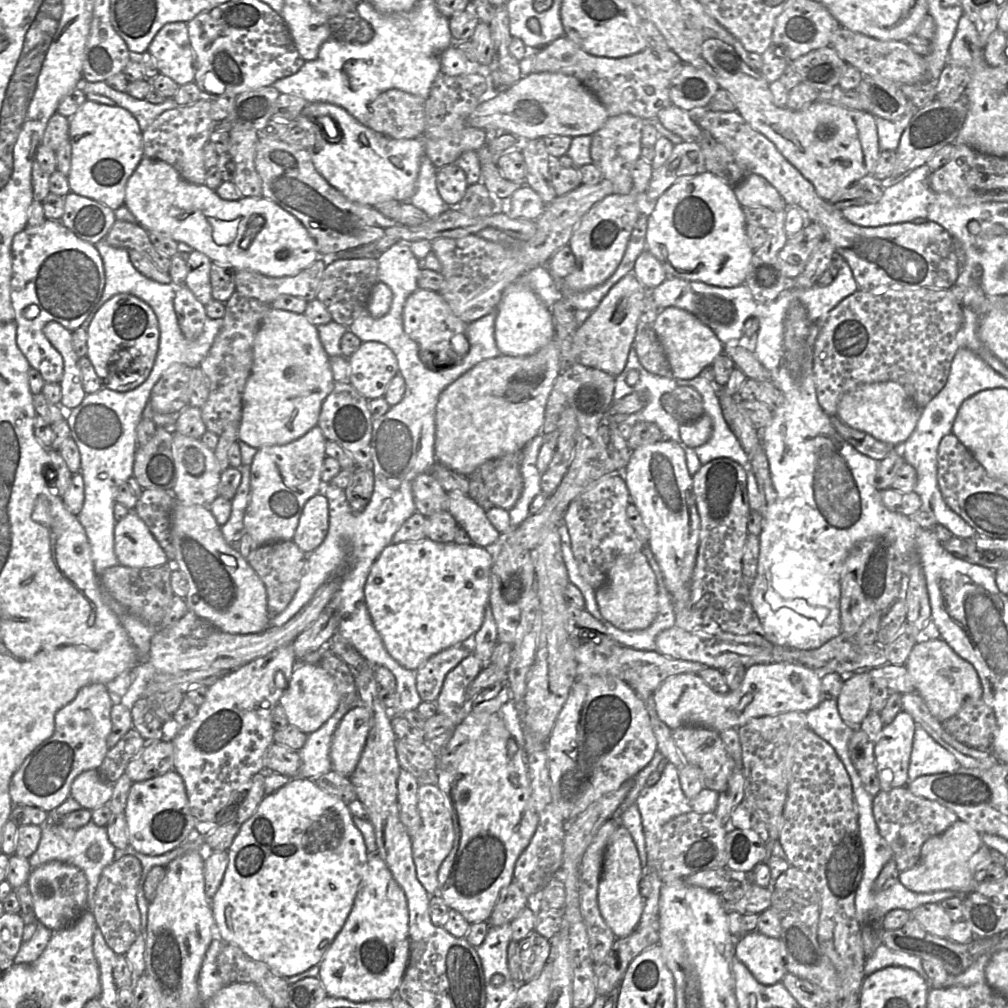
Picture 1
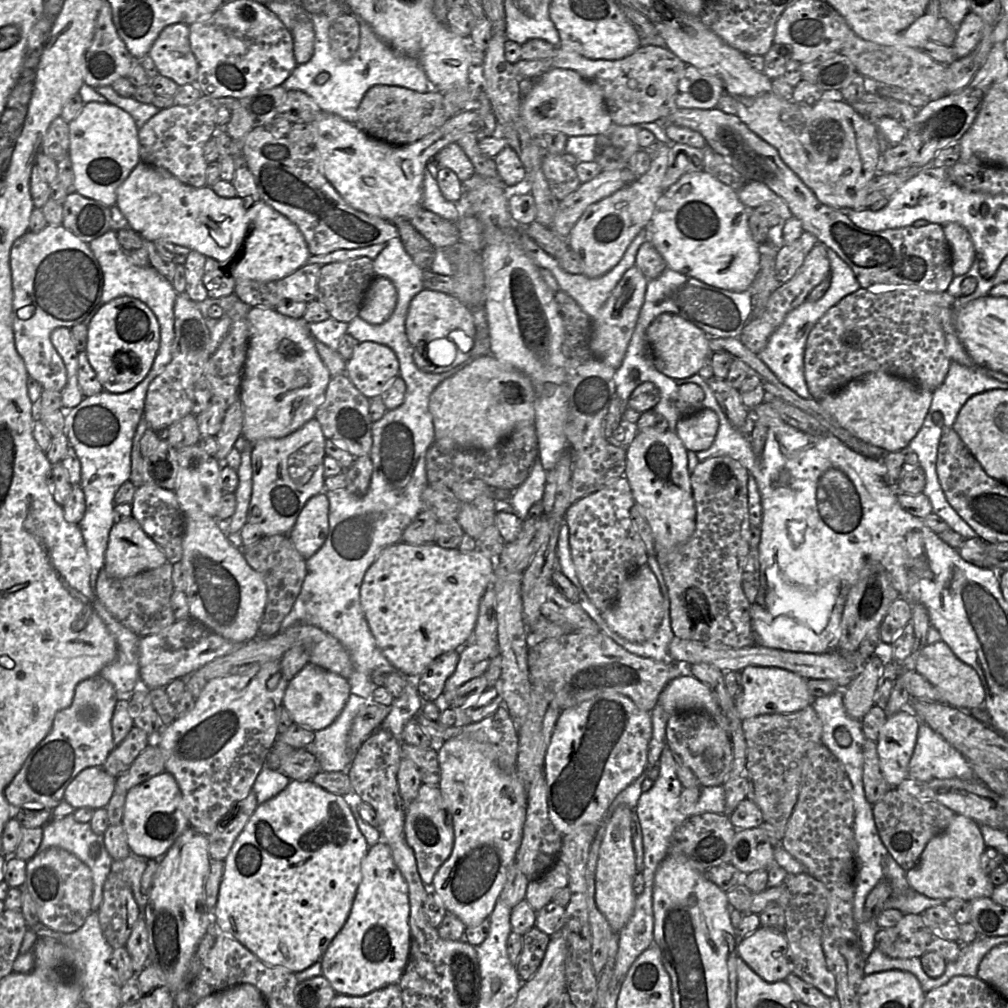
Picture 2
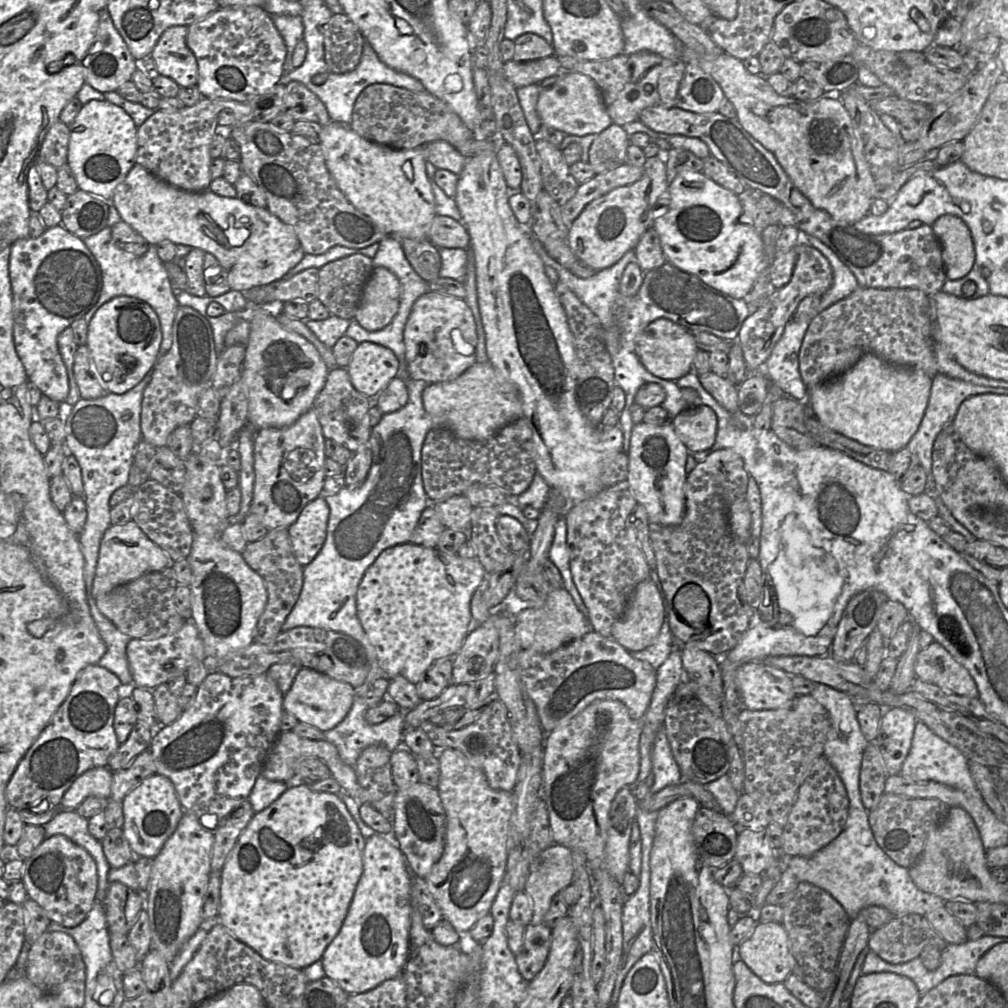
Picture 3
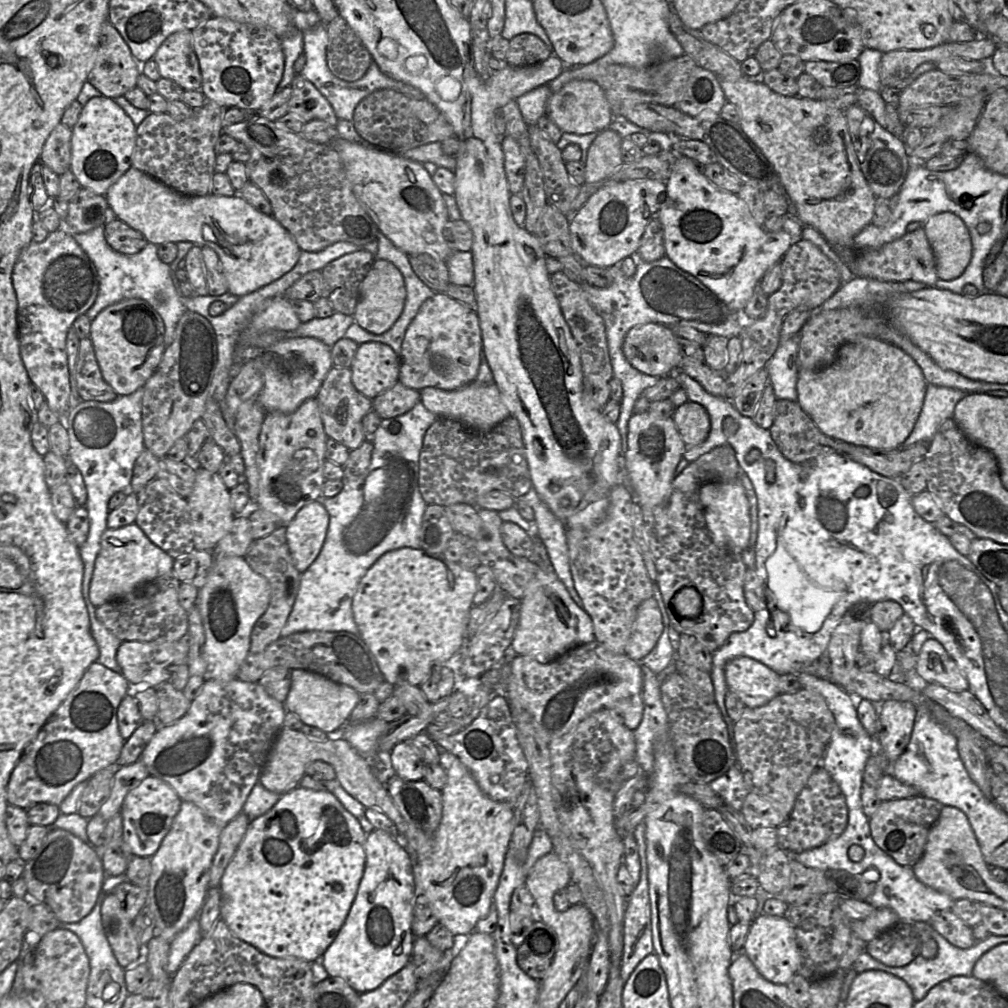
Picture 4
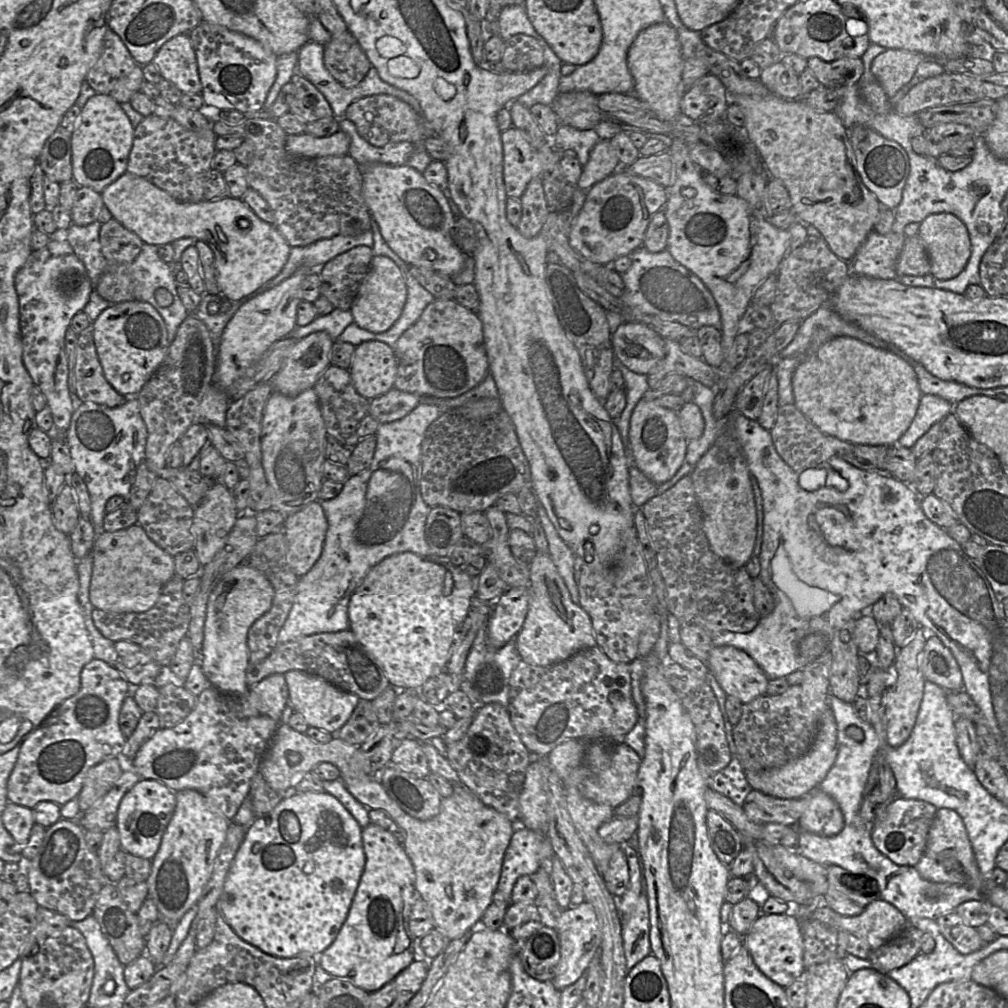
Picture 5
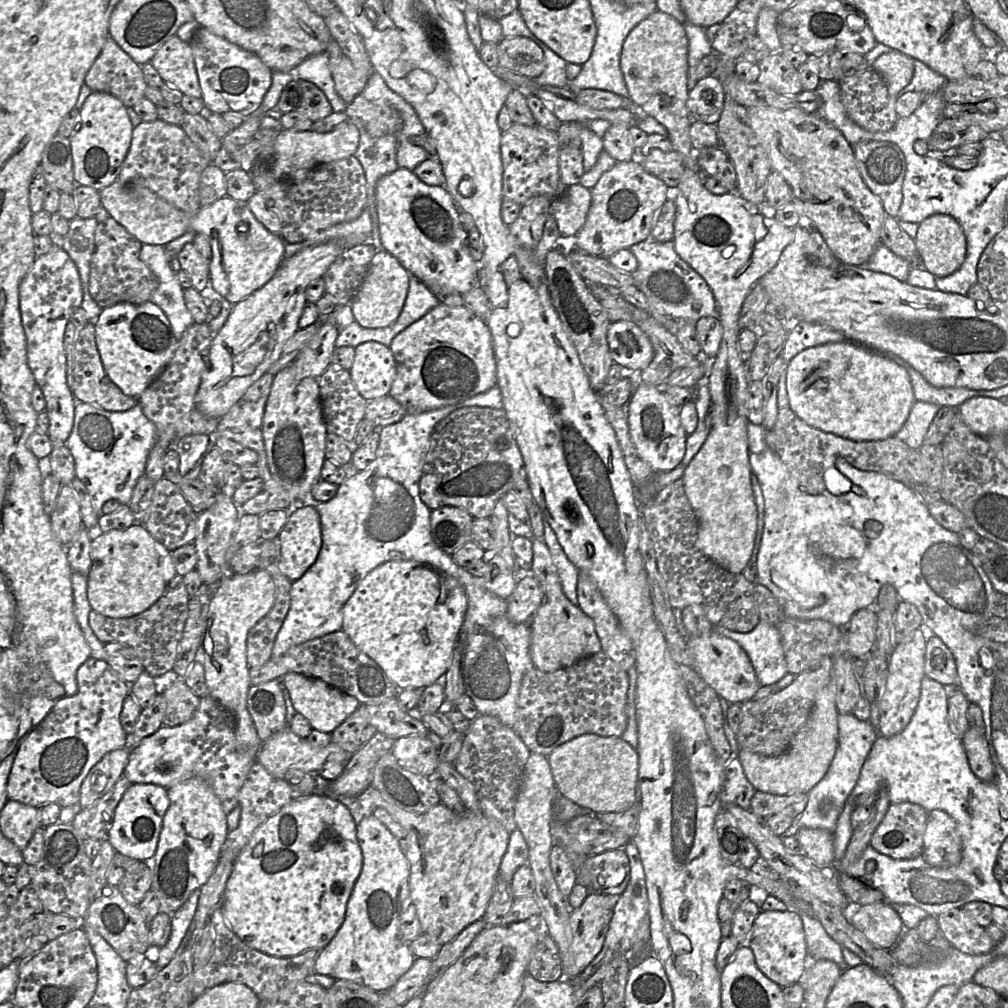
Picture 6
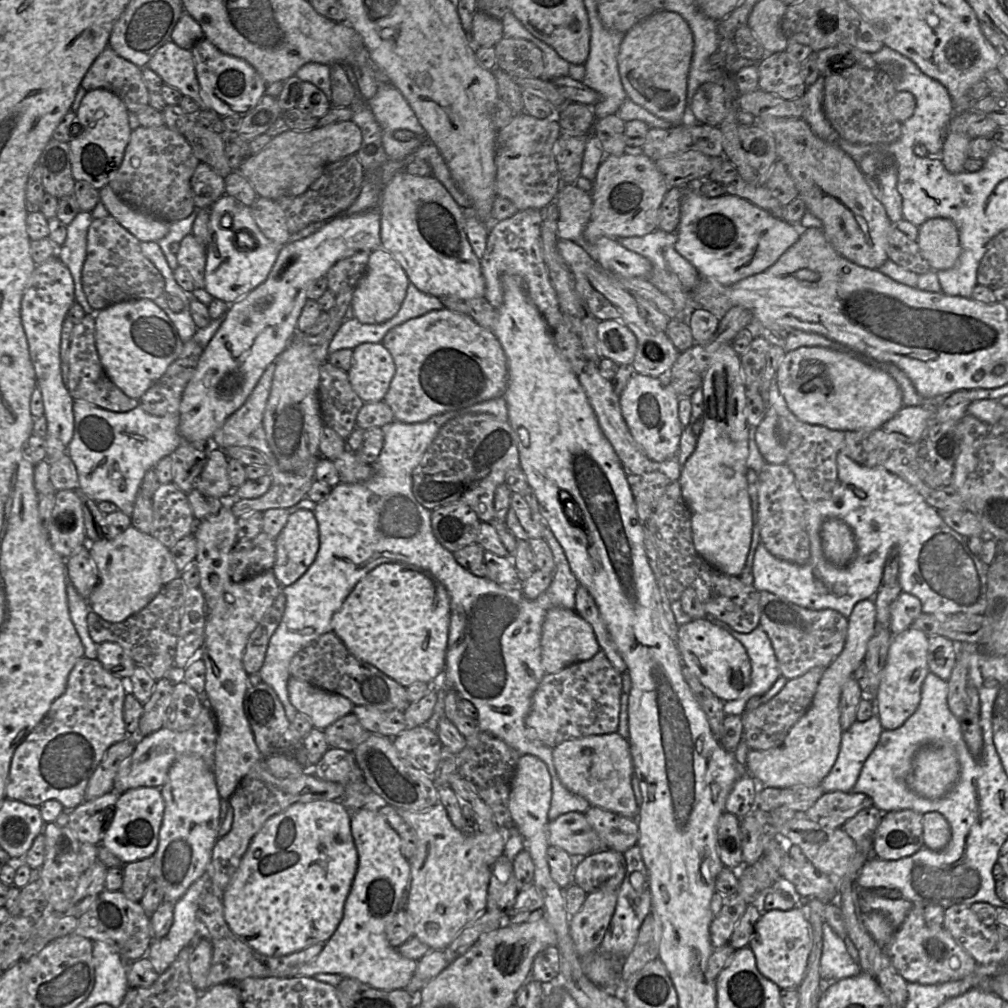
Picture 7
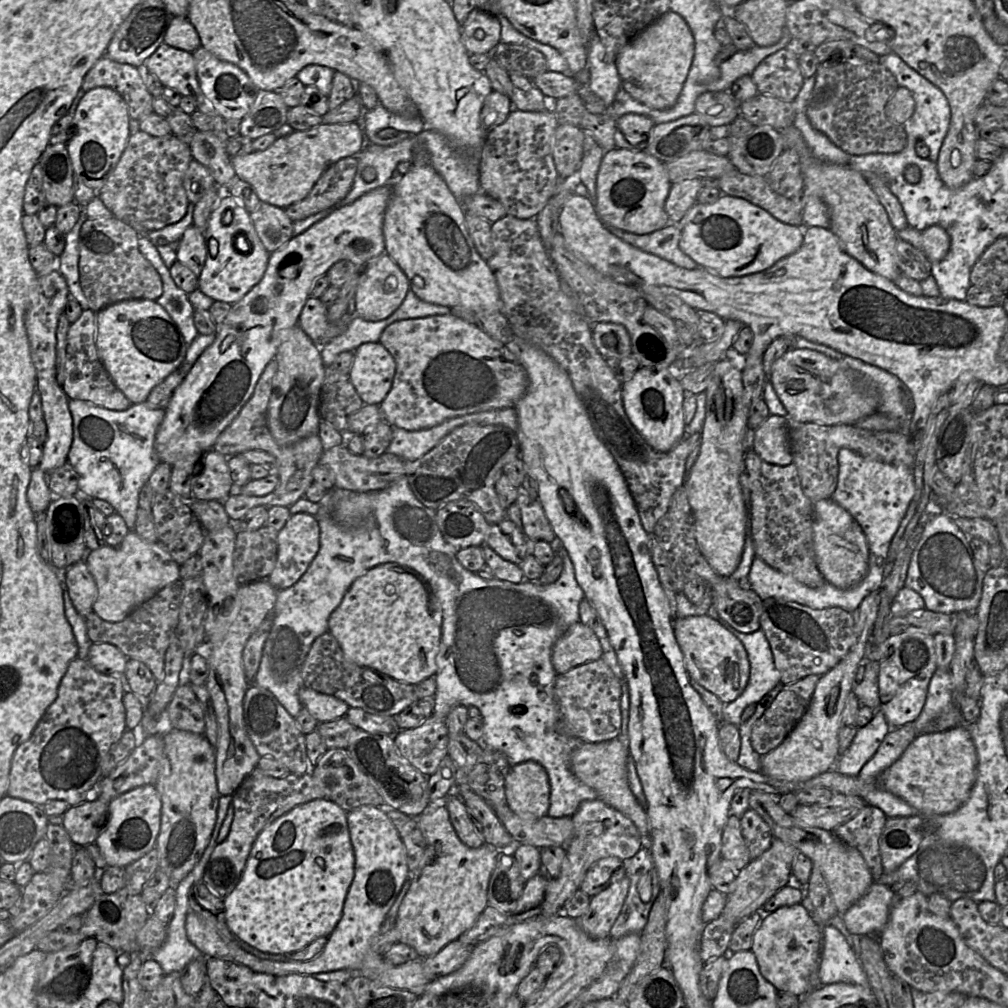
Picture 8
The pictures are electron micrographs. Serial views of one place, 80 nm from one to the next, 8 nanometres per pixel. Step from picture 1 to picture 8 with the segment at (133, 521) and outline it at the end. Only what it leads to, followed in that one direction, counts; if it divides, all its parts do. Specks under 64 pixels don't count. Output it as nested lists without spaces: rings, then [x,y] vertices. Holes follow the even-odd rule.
[[[130,530],[119,546],[104,544],[85,556],[98,596],[93,612],[108,622],[120,622],[167,585],[180,579],[180,565],[159,542],[149,543]]]

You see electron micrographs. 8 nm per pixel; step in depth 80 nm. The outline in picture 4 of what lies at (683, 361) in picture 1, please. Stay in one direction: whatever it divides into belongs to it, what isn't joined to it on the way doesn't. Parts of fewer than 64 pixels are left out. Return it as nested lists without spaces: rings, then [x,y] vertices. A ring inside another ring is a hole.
[[[658,323],[633,327],[625,337],[623,353],[635,369],[657,378],[674,376],[684,357],[671,328]]]

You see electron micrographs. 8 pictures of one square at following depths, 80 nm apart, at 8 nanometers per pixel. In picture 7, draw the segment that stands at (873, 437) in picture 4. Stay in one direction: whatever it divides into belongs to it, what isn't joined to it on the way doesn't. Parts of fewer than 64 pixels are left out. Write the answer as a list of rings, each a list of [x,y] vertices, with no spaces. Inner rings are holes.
[[[800,347],[785,354],[776,382],[787,407],[802,422],[840,431],[880,429],[903,403],[899,385],[875,366],[879,363],[862,353]]]

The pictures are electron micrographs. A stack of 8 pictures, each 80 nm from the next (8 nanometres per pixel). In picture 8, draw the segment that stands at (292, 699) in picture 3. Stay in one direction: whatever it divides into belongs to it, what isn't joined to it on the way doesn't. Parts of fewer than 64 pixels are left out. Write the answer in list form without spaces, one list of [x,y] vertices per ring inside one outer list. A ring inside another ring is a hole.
[[[303,686],[299,691],[299,699],[311,715],[319,722],[328,722],[345,717],[349,705],[334,696],[319,693]]]

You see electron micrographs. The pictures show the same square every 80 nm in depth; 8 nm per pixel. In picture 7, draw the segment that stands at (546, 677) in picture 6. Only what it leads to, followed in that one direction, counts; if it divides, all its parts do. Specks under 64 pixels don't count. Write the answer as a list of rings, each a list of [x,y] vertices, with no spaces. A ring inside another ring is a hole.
[[[600,649],[589,660],[574,663],[555,674],[545,674],[533,694],[525,724],[551,748],[576,738],[615,733],[619,726],[621,693],[622,676]]]

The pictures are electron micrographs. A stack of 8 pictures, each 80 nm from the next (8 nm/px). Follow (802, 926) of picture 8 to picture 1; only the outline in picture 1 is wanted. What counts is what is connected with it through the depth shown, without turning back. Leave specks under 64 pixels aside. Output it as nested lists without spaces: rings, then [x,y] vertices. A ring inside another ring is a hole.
[[[758,931],[737,938],[734,953],[763,985],[781,982],[787,969],[779,938],[768,937]]]

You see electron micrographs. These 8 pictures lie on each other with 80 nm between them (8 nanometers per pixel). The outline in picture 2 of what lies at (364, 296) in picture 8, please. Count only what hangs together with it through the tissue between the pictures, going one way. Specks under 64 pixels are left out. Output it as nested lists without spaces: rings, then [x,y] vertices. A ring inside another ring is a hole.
[[[375,276],[366,292],[358,317],[372,325],[382,324],[393,314],[397,298],[394,284],[386,277]]]

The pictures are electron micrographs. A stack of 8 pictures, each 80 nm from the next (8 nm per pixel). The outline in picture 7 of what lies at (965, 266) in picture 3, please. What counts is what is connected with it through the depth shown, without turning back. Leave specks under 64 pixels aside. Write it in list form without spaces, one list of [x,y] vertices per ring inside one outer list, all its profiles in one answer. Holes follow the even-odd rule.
[[[932,218],[919,226],[917,244],[931,270],[947,270],[961,253],[956,225],[947,218]]]

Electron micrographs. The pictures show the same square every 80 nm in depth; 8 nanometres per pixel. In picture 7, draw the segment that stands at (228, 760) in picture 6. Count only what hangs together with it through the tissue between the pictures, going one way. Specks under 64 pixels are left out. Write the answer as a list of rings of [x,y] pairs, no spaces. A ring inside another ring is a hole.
[[[202,705],[197,720],[189,729],[175,731],[162,727],[148,736],[139,737],[133,753],[119,767],[112,790],[123,794],[139,787],[161,788],[167,781],[170,767],[182,755],[199,756],[213,769],[217,737],[218,727],[215,716],[209,707]]]

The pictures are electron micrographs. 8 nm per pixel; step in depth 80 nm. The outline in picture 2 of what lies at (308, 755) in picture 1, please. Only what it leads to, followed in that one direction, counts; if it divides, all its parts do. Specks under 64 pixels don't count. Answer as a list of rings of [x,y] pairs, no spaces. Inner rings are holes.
[[[351,693],[335,721],[315,732],[313,742],[304,749],[316,757],[321,771],[336,772],[348,769],[355,754],[348,745],[351,725],[359,710],[370,703],[376,702]]]

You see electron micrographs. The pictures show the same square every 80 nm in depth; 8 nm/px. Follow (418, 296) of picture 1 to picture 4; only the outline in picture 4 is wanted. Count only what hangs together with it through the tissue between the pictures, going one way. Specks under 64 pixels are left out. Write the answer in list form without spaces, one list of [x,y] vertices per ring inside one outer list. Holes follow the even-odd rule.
[[[434,293],[421,305],[405,333],[398,381],[418,391],[426,387],[458,390],[476,380],[482,353],[482,333],[474,308],[447,294]]]

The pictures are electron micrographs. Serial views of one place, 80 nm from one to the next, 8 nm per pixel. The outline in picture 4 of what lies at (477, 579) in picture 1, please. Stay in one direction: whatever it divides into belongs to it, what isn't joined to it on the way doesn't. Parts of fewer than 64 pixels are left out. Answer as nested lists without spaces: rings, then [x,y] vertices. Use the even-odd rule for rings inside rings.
[[[403,547],[392,550],[382,555],[366,572],[360,580],[356,593],[352,600],[352,611],[355,623],[359,629],[361,639],[366,643],[382,672],[384,679],[390,684],[407,682],[414,686],[420,686],[431,675],[432,669],[444,662],[453,662],[466,642],[466,628],[470,619],[470,610],[474,606],[472,600],[477,591],[478,571],[470,571],[460,564],[450,562],[442,555],[430,555],[423,549]]]

